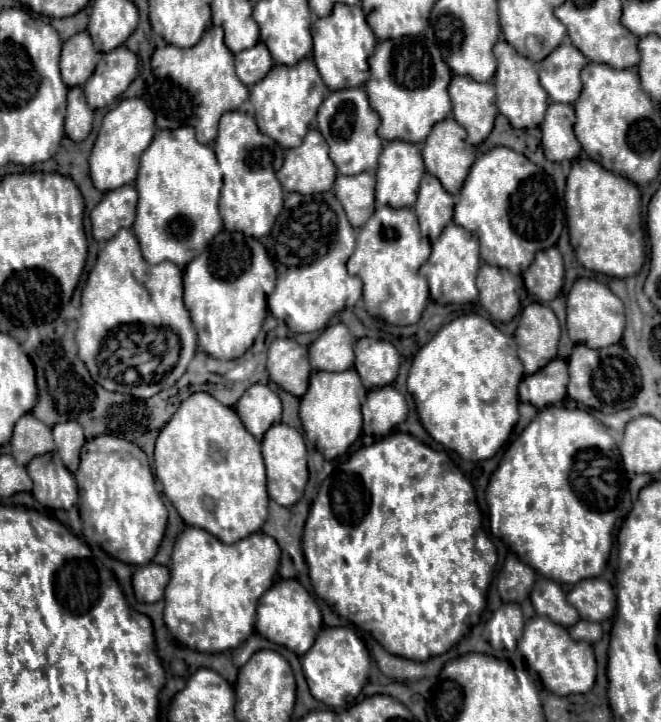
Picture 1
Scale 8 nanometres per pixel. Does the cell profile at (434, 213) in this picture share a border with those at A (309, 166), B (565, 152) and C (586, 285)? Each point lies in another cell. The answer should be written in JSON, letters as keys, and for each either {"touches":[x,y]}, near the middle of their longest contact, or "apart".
{"A":"apart","B":"apart","C":"apart"}

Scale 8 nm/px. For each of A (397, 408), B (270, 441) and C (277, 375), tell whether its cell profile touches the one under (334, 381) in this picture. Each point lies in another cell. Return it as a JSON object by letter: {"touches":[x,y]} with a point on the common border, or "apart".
{"A":{"touches":[361,413]},"B":{"touches":[304,438]},"C":{"touches":[307,385]}}

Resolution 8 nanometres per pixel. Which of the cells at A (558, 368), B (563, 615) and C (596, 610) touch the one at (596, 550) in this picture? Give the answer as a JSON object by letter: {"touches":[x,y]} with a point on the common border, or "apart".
{"A":{"touches":[549,405]},"B":{"touches":[550,579]},"C":{"touches":[586,578]}}

